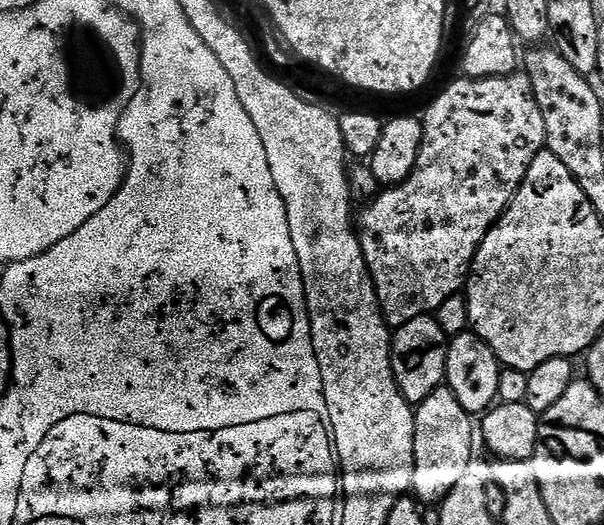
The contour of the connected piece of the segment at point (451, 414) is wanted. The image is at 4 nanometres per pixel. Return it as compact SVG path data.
M447 385L439 386L426 400L422 400L415 407L416 419L414 420L414 480L411 493L421 503L439 504L444 497L458 484L458 480L469 477L472 466L472 434L474 438L474 418L458 404L458 396L448 389Z

